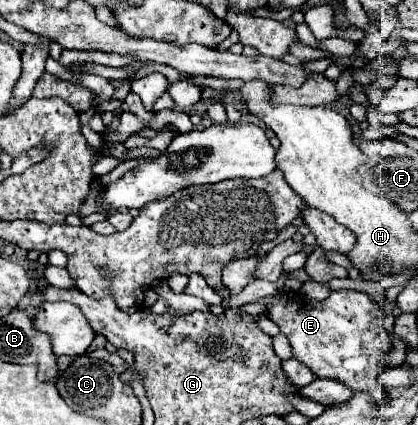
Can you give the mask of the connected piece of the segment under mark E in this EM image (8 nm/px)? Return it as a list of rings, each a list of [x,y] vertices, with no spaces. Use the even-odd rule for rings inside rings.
[[[336,290],[324,302],[312,302],[300,294],[286,304],[278,300],[266,308],[266,316],[288,336],[294,358],[306,364],[316,378],[334,378],[352,392],[370,392],[372,402],[382,406],[388,402],[386,392],[378,384],[380,358],[390,350],[390,336],[382,336],[384,308],[372,296],[356,290]]]

